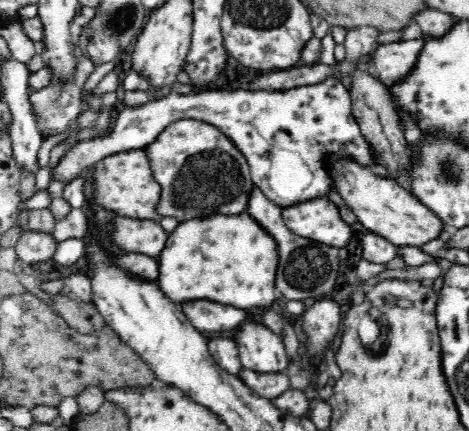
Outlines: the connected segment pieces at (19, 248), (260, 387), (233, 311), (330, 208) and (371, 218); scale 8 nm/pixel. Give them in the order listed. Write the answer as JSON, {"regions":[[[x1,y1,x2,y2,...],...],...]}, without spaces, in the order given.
{"regions":[[[25,230,14,244,14,252,23,264,32,265,49,260,59,247,53,235]],[[242,369,238,377,246,383,248,388,269,400,279,397,284,391,291,388,290,379,284,372,259,373]],[[198,302,198,304,184,304,180,311,190,320,190,323,201,333,233,331,240,328,254,313,250,310,238,310,236,307]],[[327,196,292,204,290,207,284,207,281,211,281,216,287,228,298,236,311,238,315,241,318,240,324,244,330,244,338,248,346,245,348,240,350,240,349,224,342,220,336,204,331,202]],[[322,150,320,159,326,175,330,177,332,189,344,199,363,228,387,238,396,247,418,247,439,236,444,225,437,215,411,192,402,188,394,180,389,180,374,166,360,164,353,156,339,152]]]}

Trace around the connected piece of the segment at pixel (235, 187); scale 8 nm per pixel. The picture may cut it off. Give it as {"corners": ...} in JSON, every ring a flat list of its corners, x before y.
{"corners":[[190,117,174,120,150,144,146,144,142,151,146,153,151,175,159,186,159,200,154,206,156,220,160,216,186,222,206,216,238,216,248,213,250,198,256,187,251,180,249,164,232,141,220,134,215,126]]}

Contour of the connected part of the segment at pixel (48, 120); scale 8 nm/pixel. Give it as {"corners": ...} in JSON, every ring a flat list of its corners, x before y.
{"corners":[[81,55,75,83,68,85,63,91,48,85,29,95,42,140,50,140,72,128,72,124,76,122,76,118,82,111,81,88,94,69,95,66,90,63,90,60]]}

